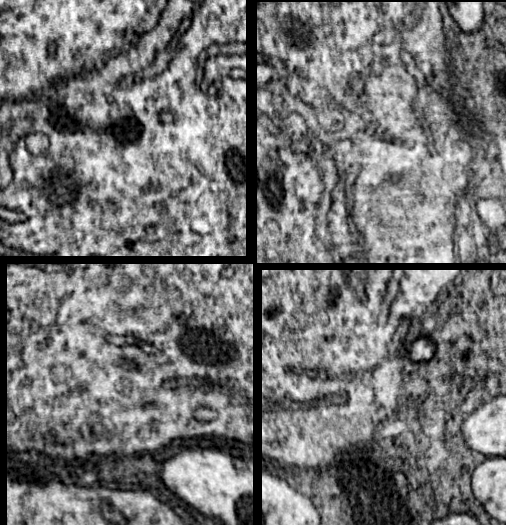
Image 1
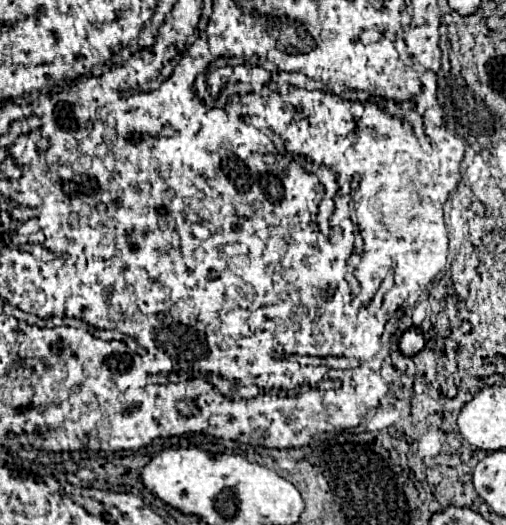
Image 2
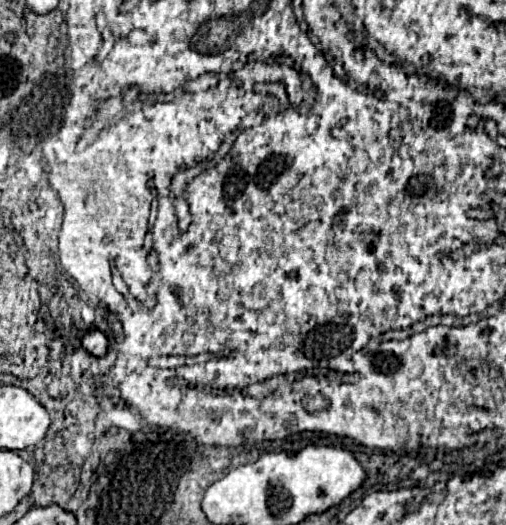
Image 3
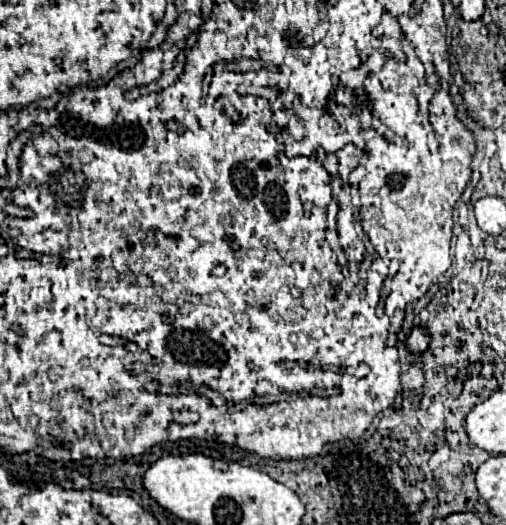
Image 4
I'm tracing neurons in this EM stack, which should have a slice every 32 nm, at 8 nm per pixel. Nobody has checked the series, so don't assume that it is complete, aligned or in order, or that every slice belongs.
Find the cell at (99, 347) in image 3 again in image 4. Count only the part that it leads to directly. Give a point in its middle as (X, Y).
(418, 342)

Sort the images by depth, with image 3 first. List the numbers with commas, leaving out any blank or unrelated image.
3, 2, 1, 4

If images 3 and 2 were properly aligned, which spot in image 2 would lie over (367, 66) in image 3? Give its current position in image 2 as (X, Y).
(138, 66)

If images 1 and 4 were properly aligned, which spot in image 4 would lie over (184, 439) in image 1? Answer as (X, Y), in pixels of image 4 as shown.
(164, 442)

